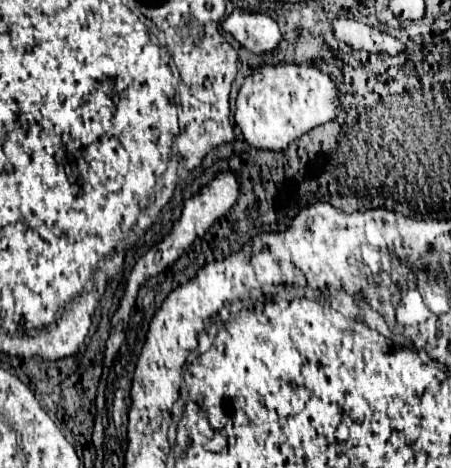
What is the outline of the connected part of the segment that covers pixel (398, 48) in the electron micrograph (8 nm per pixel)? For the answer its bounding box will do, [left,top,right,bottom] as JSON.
[333,19,405,55]

